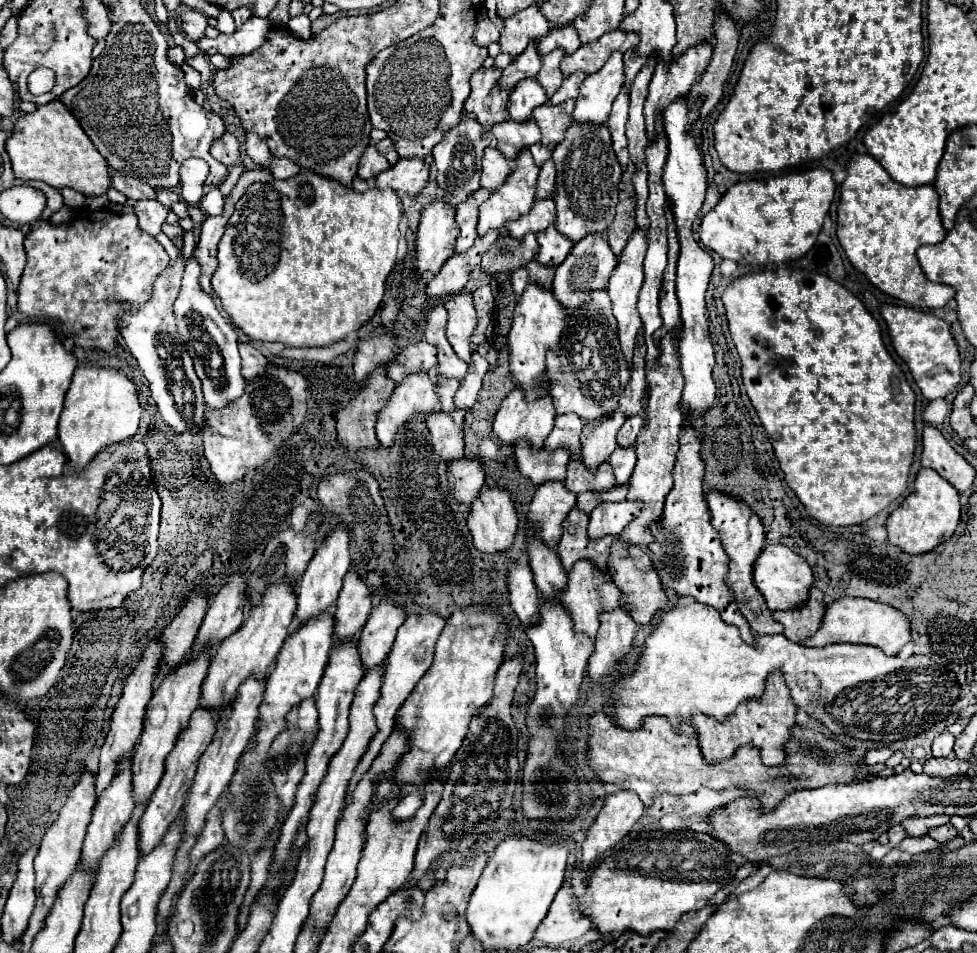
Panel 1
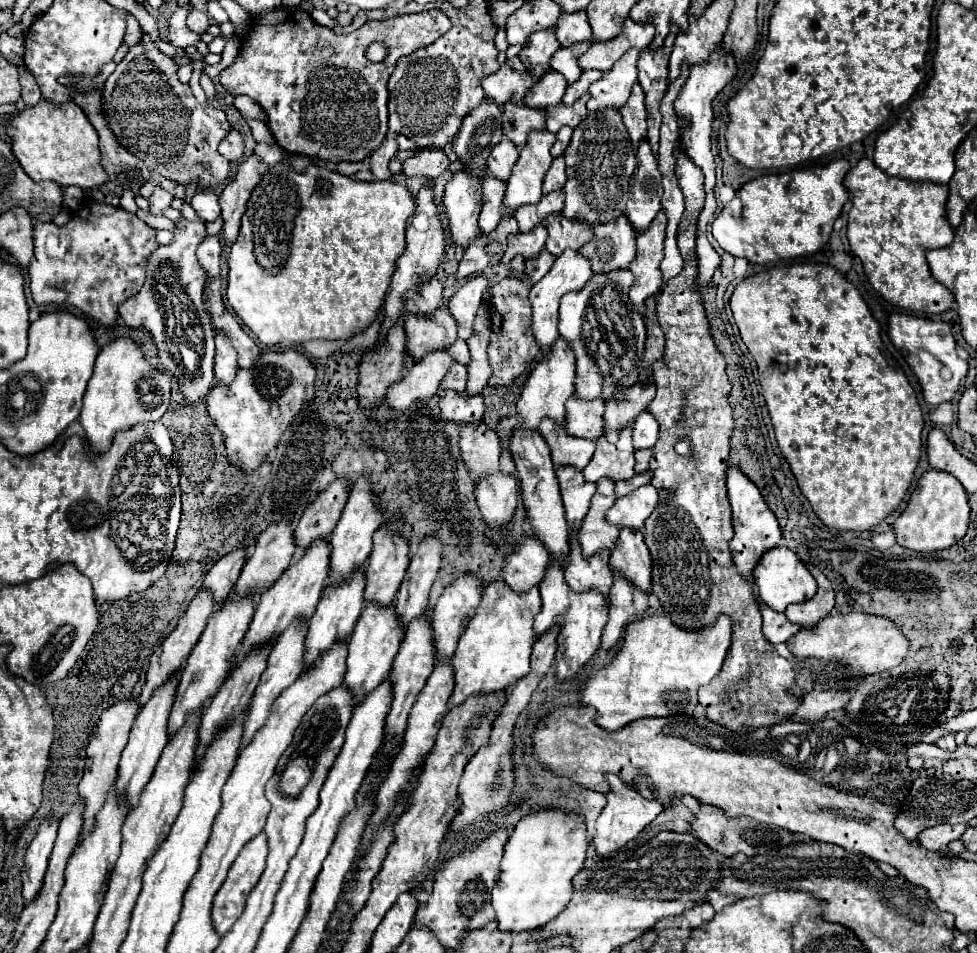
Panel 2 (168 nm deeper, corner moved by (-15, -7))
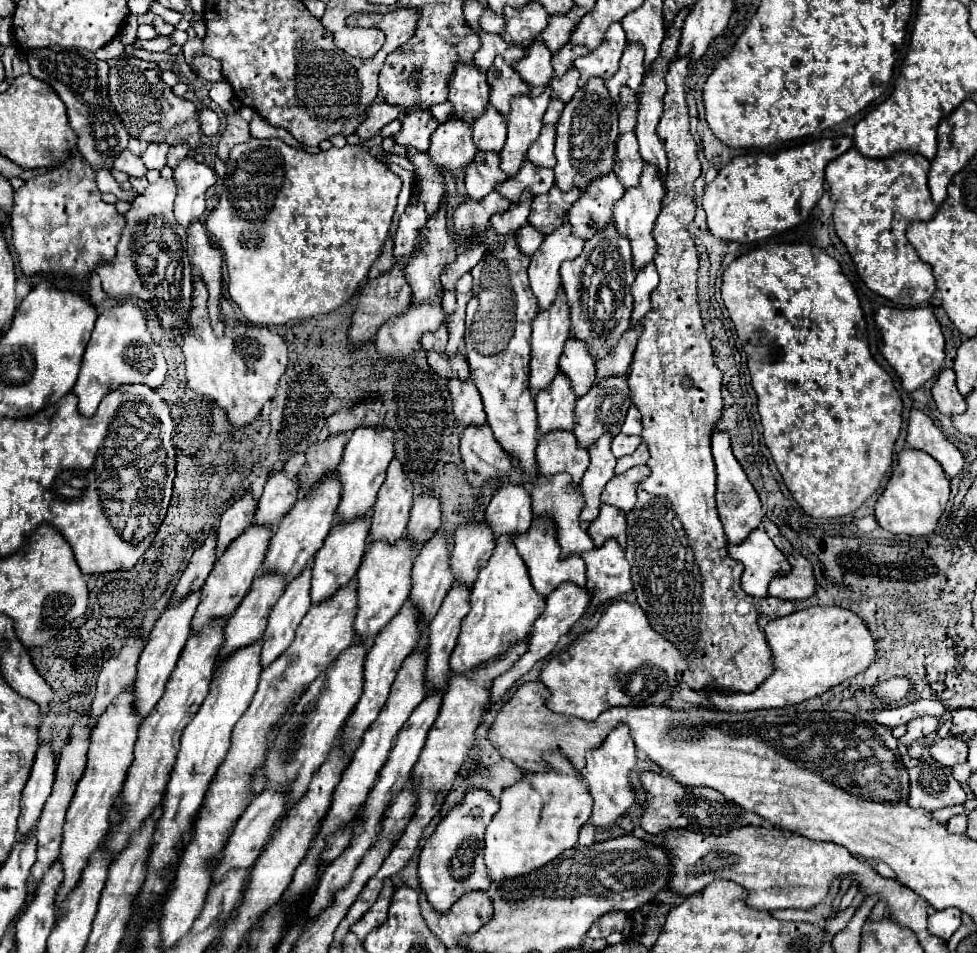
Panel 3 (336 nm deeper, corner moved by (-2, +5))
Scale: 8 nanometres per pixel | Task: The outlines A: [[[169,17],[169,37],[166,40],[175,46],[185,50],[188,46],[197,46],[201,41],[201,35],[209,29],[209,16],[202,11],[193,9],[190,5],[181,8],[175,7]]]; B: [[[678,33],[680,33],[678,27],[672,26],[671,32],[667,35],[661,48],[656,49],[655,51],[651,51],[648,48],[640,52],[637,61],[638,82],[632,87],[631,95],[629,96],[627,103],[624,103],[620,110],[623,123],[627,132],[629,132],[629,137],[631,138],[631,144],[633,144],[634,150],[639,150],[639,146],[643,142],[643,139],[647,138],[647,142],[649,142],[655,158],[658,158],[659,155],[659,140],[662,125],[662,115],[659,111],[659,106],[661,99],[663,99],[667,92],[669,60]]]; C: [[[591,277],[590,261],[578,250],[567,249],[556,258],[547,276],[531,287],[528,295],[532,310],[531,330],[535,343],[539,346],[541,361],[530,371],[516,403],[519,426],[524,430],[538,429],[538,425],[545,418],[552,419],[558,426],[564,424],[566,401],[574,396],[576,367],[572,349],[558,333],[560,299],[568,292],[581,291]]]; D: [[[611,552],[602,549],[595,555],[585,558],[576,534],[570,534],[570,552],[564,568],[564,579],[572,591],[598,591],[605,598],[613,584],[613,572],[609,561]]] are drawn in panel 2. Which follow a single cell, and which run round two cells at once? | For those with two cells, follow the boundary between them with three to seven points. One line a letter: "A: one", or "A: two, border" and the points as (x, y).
A: two, border (192, 8), (185, 17), (185, 23), (200, 35)
B: two, border (638, 81), (644, 94), (643, 102), (647, 126), (645, 131), (646, 137)
C: two, border (559, 335), (550, 351), (541, 356)
D: one

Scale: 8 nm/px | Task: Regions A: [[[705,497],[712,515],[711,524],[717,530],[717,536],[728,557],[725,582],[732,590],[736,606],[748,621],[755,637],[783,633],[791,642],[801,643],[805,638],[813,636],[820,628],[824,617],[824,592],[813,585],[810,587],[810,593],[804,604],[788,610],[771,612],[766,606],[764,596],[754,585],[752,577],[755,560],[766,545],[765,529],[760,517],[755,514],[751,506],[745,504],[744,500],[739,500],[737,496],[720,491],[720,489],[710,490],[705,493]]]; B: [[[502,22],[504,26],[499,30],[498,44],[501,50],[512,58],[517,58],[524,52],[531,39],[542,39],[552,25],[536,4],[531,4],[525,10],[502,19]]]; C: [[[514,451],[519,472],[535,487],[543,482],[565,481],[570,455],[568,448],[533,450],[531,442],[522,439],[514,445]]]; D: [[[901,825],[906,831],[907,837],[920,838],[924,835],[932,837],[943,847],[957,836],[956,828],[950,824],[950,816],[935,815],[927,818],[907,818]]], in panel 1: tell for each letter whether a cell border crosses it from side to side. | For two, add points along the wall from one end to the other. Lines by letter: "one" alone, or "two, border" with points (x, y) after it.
A: two, border (772, 612), (771, 616), (782, 625), (783, 632)
B: one
C: one
D: two, border (949, 823), (933, 827), (927, 835)

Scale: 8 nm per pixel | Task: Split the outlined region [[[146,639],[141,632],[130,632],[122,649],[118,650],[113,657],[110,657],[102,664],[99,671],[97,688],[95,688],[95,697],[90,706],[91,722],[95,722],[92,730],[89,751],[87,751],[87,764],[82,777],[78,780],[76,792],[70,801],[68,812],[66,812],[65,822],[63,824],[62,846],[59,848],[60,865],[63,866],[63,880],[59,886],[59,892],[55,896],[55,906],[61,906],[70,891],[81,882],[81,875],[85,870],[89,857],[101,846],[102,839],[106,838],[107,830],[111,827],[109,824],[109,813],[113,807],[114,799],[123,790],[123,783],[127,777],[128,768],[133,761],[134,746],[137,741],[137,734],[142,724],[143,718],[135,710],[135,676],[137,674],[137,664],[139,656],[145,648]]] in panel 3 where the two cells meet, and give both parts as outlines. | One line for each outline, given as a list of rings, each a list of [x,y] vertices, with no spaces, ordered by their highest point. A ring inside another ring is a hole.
[[[130,632],[130,635],[126,636],[122,649],[102,664],[95,697],[88,710],[91,722],[97,723],[106,708],[113,703],[113,699],[117,698],[131,683],[135,683],[137,664],[145,648],[145,642],[146,639],[141,632]]]
[[[131,683],[117,698],[113,699],[113,703],[106,708],[104,714],[98,719],[91,733],[89,751],[87,751],[87,764],[82,777],[78,780],[76,792],[70,801],[68,812],[66,812],[65,822],[63,824],[63,840],[62,846],[59,848],[60,865],[63,866],[63,880],[59,886],[59,892],[55,896],[55,906],[61,906],[70,891],[81,882],[81,875],[85,870],[89,857],[101,846],[102,839],[106,838],[107,830],[111,827],[109,824],[109,813],[113,807],[114,799],[123,790],[123,783],[127,777],[128,768],[133,761],[134,746],[137,741],[137,734],[142,724],[143,718],[136,713],[135,710],[135,683]]]

